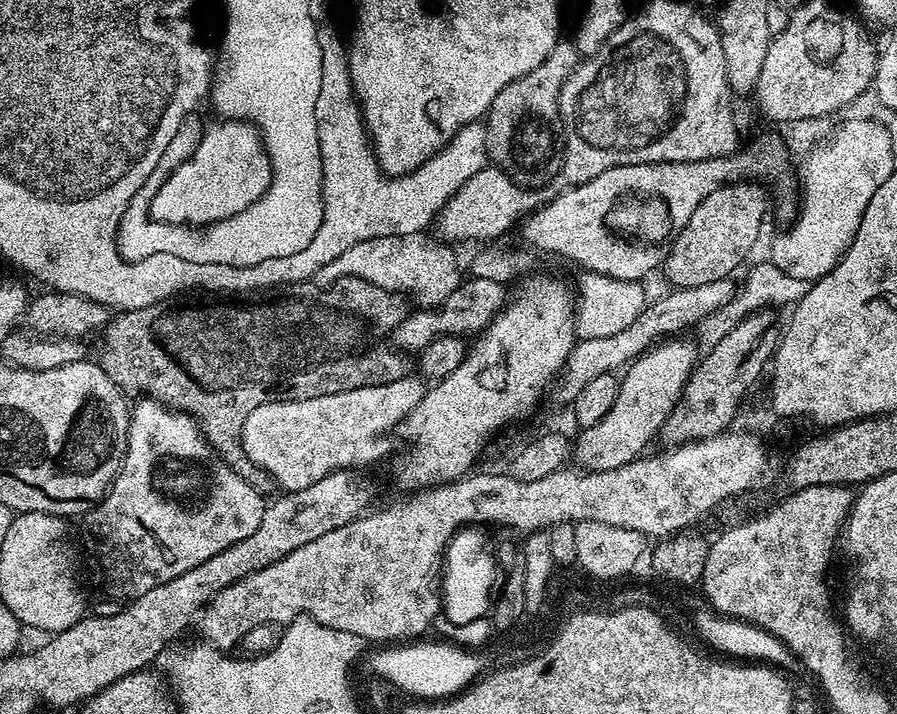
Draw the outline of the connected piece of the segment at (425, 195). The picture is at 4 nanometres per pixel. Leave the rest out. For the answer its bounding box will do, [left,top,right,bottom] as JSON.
[239,26,489,290]

